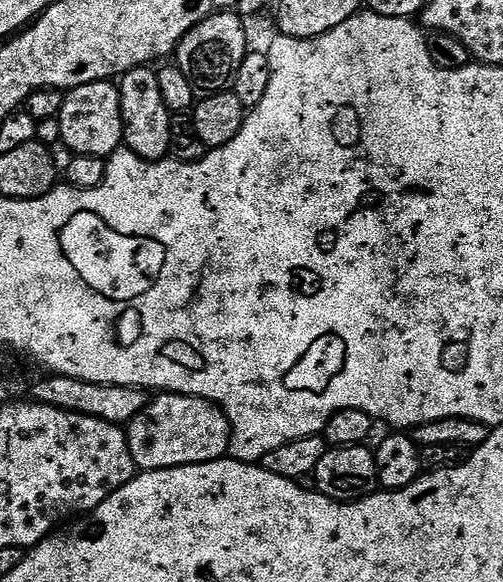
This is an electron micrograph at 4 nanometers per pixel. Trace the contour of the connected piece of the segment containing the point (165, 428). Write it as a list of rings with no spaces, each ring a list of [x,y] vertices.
[[[170,392],[149,399],[147,406],[126,425],[126,435],[137,469],[146,472],[201,464],[228,456],[228,419],[217,404],[197,396]]]

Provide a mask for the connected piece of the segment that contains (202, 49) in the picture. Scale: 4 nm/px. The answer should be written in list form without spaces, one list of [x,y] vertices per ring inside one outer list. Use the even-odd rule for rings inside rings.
[[[216,12],[191,28],[174,53],[175,67],[186,74],[190,86],[200,94],[225,91],[231,85],[242,58],[250,51],[245,21],[235,12]]]

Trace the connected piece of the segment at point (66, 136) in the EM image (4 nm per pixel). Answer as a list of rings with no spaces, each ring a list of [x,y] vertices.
[[[99,80],[71,89],[64,97],[58,119],[61,126],[59,143],[68,147],[69,153],[107,158],[121,147],[124,123],[120,109],[120,89],[112,80]]]

